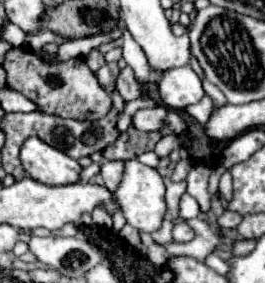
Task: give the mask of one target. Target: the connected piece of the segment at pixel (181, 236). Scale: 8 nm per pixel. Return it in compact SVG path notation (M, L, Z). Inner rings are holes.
M188 224L174 226L174 242L190 242L194 238L194 230Z

